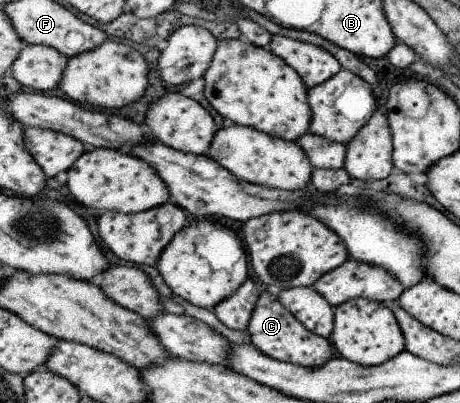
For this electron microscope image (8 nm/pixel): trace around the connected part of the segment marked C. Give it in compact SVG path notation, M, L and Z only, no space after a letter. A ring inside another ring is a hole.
M271 289L259 295L246 333L252 341L251 343L264 355L284 363L317 368L333 356L333 348L331 348L329 339L313 334L308 328L305 328Z

